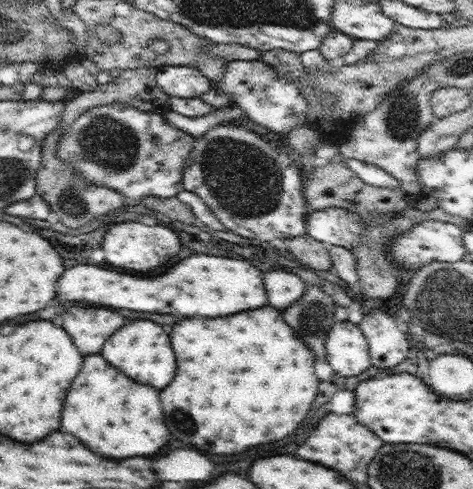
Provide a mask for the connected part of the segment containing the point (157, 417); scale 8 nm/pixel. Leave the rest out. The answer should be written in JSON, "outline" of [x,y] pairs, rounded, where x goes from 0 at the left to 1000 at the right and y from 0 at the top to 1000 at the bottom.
{"outline":[[[211,724],[182,728],[165,773],[152,781],[140,806],[127,879],[156,888],[190,920],[228,937],[313,933],[355,908],[338,802],[258,769]]]}

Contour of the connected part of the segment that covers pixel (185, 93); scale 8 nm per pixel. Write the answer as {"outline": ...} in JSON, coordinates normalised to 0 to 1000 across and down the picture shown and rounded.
{"outline":[[[393,137],[340,139],[330,153],[330,168],[353,194],[381,200],[423,198],[452,174],[431,151]]]}

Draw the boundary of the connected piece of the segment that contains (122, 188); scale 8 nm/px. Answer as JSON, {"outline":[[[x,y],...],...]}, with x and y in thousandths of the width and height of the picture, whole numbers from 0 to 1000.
{"outline":[[[218,213],[175,229],[156,254],[142,258],[123,292],[121,317],[184,374],[216,378],[256,393],[271,409],[304,409],[307,401],[359,405],[389,389],[387,352],[393,325],[410,307],[412,282],[376,264],[342,235],[292,225],[275,213]]]}

